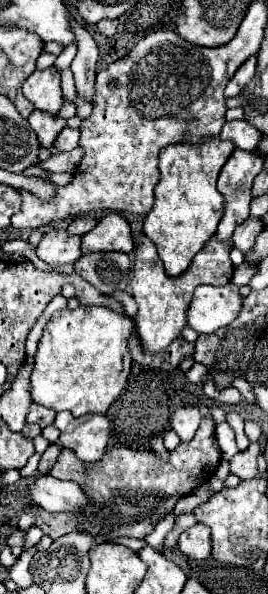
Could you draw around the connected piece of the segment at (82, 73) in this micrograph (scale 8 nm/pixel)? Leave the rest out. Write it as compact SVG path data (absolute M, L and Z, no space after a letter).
M71 18L71 28L75 32L77 40L77 56L71 62L71 70L75 74L75 84L77 90L83 98L91 102L93 92L95 92L95 64L97 64L97 44L91 38L91 34L81 26L79 20Z

